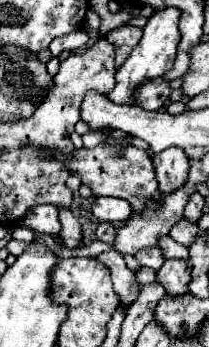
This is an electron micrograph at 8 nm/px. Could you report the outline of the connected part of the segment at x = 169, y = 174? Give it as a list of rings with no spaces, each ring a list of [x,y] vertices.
[[[167,148],[153,156],[155,174],[159,182],[159,190],[163,194],[171,194],[179,188],[183,188],[189,172],[189,158],[179,148]]]

